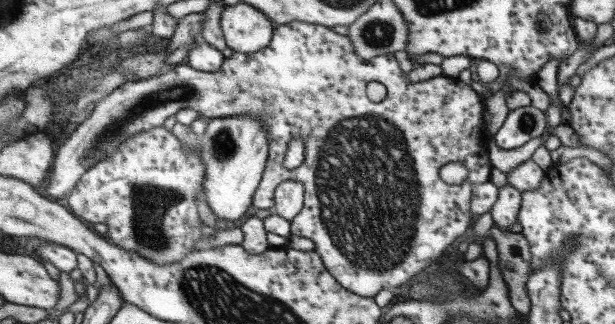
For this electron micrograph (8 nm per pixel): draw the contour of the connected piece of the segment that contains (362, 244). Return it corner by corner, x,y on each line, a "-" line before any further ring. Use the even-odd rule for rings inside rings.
295,20
285,25
279,25
274,32
274,37
271,45
267,49
263,49
258,53
239,53
234,52
232,56
224,61
224,65
220,71
215,73
207,73
198,71
189,65
177,64
168,68
164,75
157,75
143,81
126,82
120,87
115,88
109,95
101,99
95,110
90,116
77,126
70,134
67,142
57,148
55,161
53,162
53,170
48,173
46,184
44,185
45,195
55,199
67,198
68,195
76,189
76,186
82,181
84,174
93,169
93,165
101,163
105,157
111,157
125,141
135,137
141,131
149,131
155,127
161,127
171,115
176,116
182,110
197,111
204,120
222,119
225,118
245,118
246,116
257,120
260,118
261,123
269,129
269,152
268,167
265,168
264,180
261,181
260,188
257,189
254,197
254,207
259,209
269,209
275,207
275,197
277,187
285,181
299,181
303,183
306,194
304,195
304,208
297,217
293,218
292,233
299,237
307,237
311,241
315,241
315,250
319,252
326,268
337,278
341,285
345,286
349,291
357,293
361,297
377,297
383,289
393,289
399,287
403,283
407,283
411,277
415,277
417,273
421,273
423,269
427,269
431,263
435,263
459,237
467,233
467,229
471,227
471,200
473,200
473,189
479,183
486,183
491,179
491,169
493,169
492,158
490,157
491,143
487,142
487,132
485,132
485,103
483,95
474,91
470,85
465,85
463,81
459,81
457,77
444,77
442,75
423,81
420,83
410,83
405,77
407,73
401,71
399,61
395,59
395,55
386,54
374,58
368,63
362,63
362,60
354,53
352,43
347,39
347,35
340,35
332,31
325,24
307,23
305,21
-
371,81
383,84
387,89
387,94
384,100
379,103
373,103
367,97
367,83
-
293,139
303,139
306,147
306,160
297,167
297,169
287,169
284,166
284,159
-
459,162
469,168
469,176
463,185
448,185
441,180
439,171
443,165
447,163

